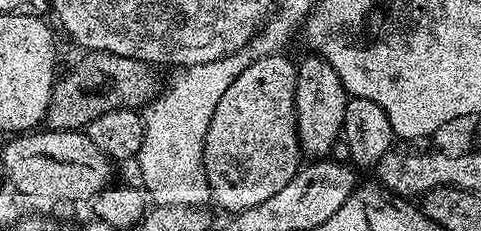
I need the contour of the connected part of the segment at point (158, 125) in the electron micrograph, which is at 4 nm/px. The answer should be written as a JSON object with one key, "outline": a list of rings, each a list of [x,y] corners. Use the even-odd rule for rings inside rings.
{"outline":[[[246,50],[236,51],[233,55],[226,55],[224,59],[209,61],[192,67],[180,67],[174,72],[171,87],[156,94],[146,107],[142,108],[143,140],[137,156],[139,175],[143,178],[141,187],[149,196],[152,204],[161,207],[185,205],[186,207],[206,208],[211,203],[211,190],[207,184],[205,161],[203,160],[203,142],[205,133],[209,129],[209,121],[213,117],[213,109],[217,109],[217,101],[225,94],[225,89],[237,81],[237,77],[251,64],[252,56]]]}

